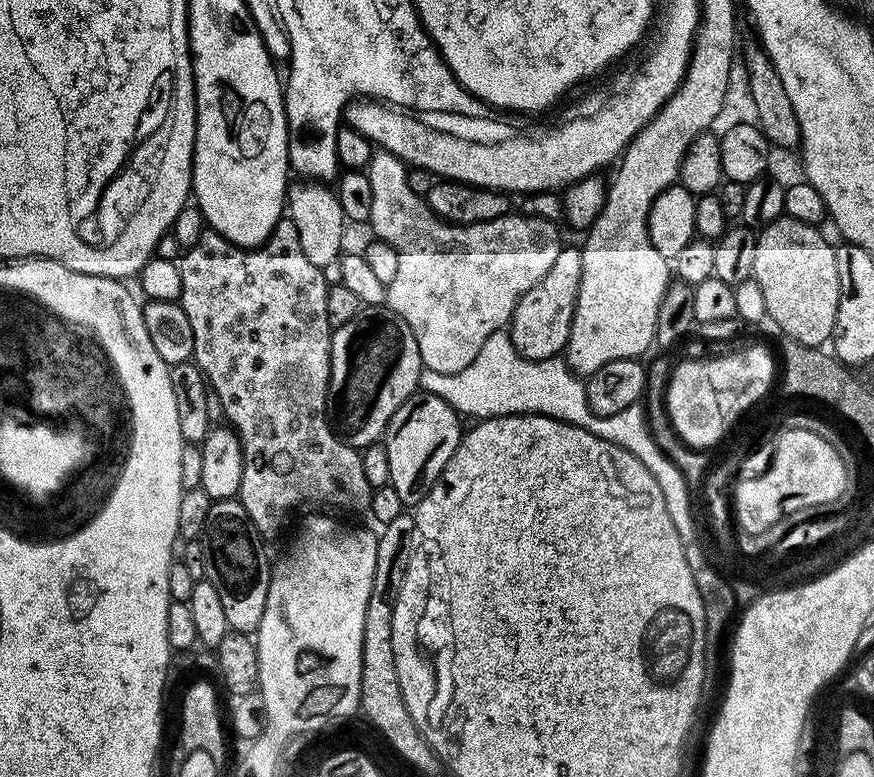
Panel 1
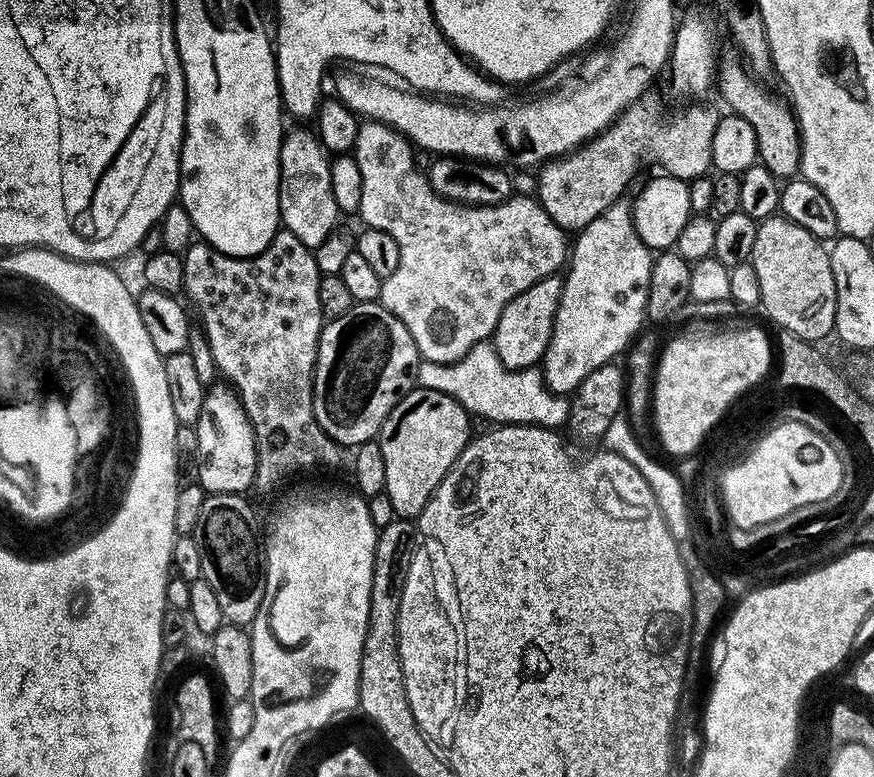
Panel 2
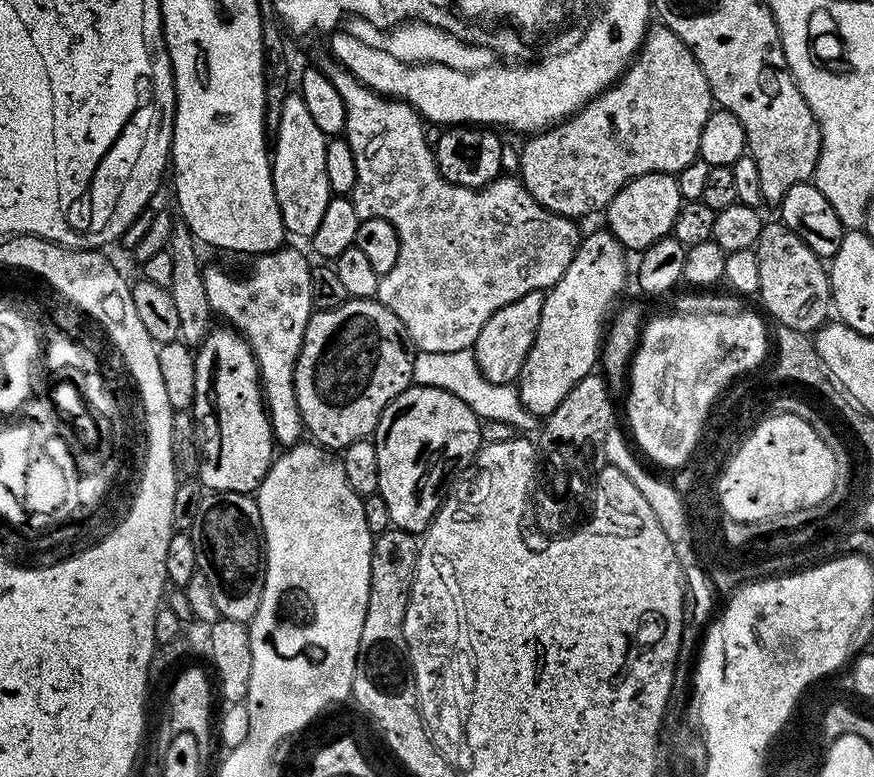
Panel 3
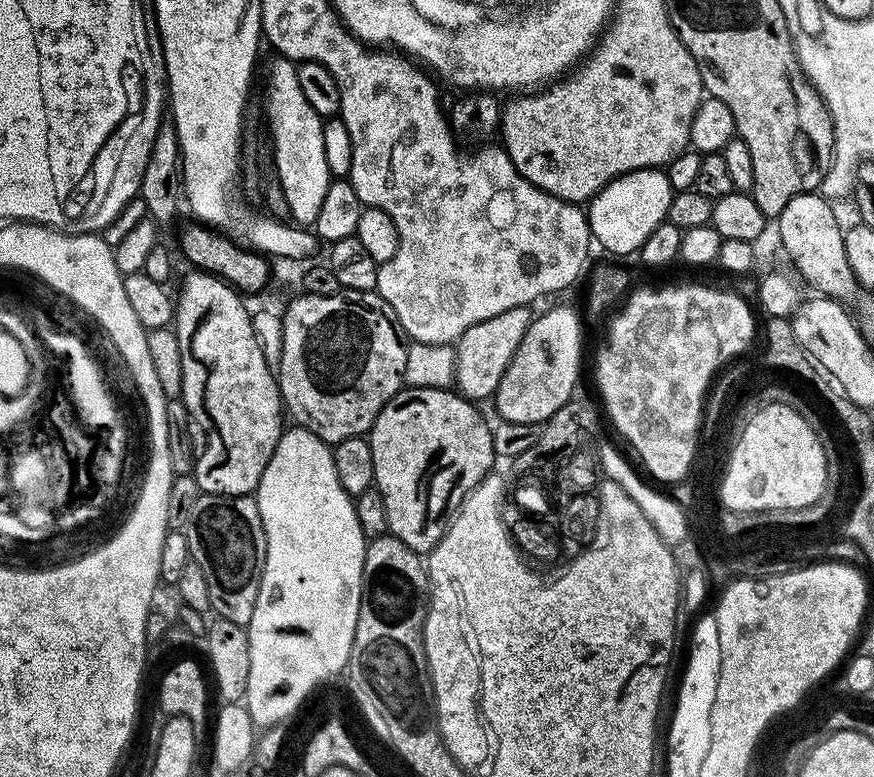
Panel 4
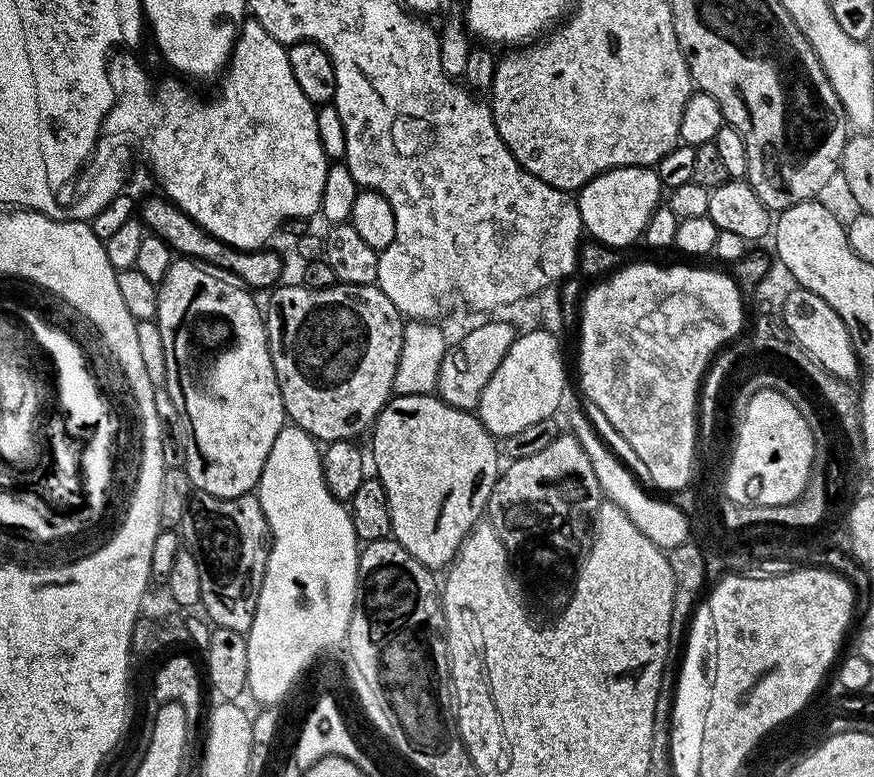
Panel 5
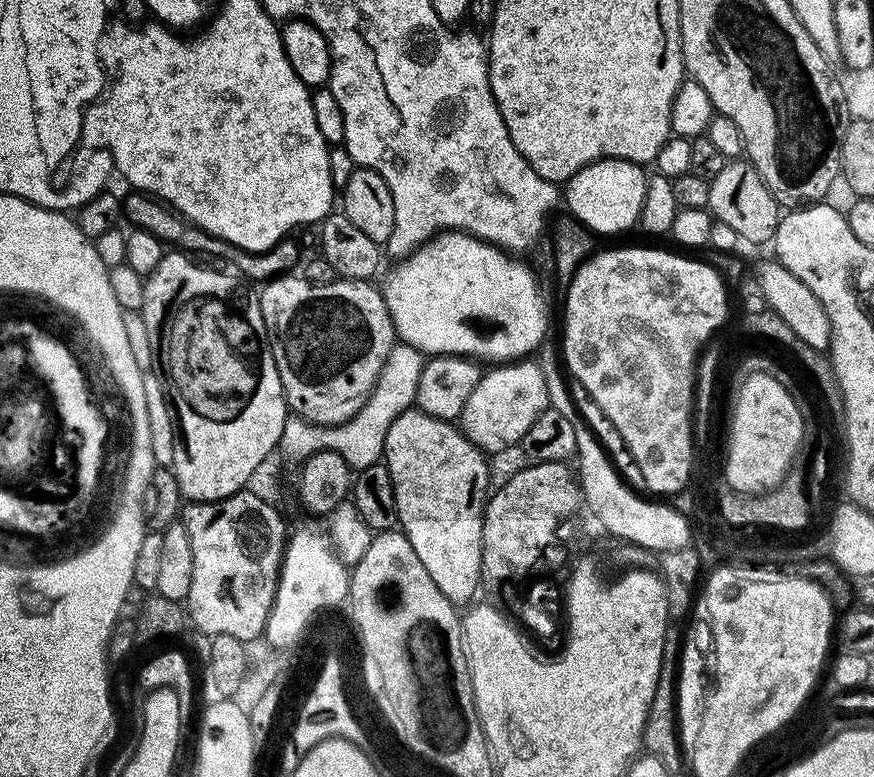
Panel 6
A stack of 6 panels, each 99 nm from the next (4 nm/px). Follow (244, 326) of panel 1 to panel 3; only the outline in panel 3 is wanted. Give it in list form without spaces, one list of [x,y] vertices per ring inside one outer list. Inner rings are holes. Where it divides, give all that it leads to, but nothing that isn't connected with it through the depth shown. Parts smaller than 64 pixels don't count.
[[[281,246],[273,252],[257,255],[252,269],[245,276],[231,276],[224,268],[203,269],[206,296],[211,311],[221,316],[225,325],[231,326],[248,341],[252,353],[260,367],[260,387],[264,394],[264,403],[268,409],[268,421],[272,423],[272,438],[277,445],[291,446],[301,443],[306,429],[302,414],[298,410],[298,398],[294,394],[294,366],[302,350],[302,338],[306,334],[308,320],[313,314],[310,298],[310,274],[313,265],[296,248]]]

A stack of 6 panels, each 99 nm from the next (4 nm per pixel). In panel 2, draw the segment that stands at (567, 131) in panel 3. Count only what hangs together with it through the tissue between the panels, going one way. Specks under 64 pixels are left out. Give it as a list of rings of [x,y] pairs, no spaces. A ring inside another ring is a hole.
[[[651,98],[638,100],[600,136],[567,156],[547,161],[539,169],[540,181],[535,192],[546,214],[550,214],[565,233],[579,233],[625,195],[628,183],[640,168],[640,160],[648,160],[651,156],[664,167],[661,169],[667,175],[679,180],[691,182],[709,175],[718,112],[707,108],[704,102],[692,102],[687,107],[685,112],[668,117],[656,109]]]

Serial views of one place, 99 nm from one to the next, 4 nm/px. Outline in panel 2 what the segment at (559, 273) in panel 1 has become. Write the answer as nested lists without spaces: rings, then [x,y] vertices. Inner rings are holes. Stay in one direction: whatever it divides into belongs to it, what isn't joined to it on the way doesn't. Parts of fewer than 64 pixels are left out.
[[[559,275],[547,276],[530,286],[530,290],[522,290],[518,298],[506,302],[502,318],[498,318],[498,326],[490,337],[490,343],[494,346],[502,366],[510,370],[526,370],[536,368],[543,361],[546,346],[550,346],[554,318],[563,289],[564,282]]]

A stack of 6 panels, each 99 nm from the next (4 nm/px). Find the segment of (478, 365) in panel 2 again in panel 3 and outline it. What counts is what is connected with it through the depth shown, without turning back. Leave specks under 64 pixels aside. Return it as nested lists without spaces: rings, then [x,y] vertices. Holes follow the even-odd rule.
[[[471,348],[450,350],[446,354],[417,351],[412,357],[412,379],[416,384],[446,390],[462,398],[462,402],[466,402],[466,406],[470,406],[481,421],[493,419],[512,424],[516,430],[522,429],[526,413],[519,391],[512,384],[495,384],[487,380],[482,370],[478,370],[478,362]]]

